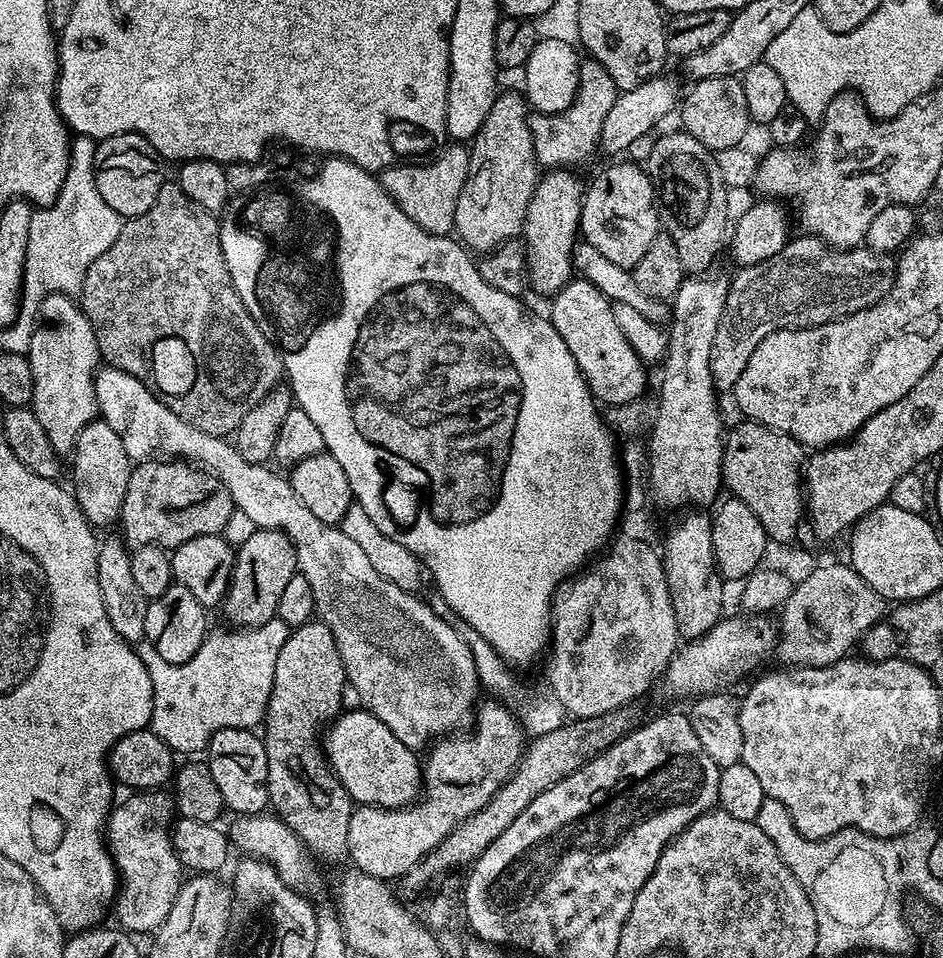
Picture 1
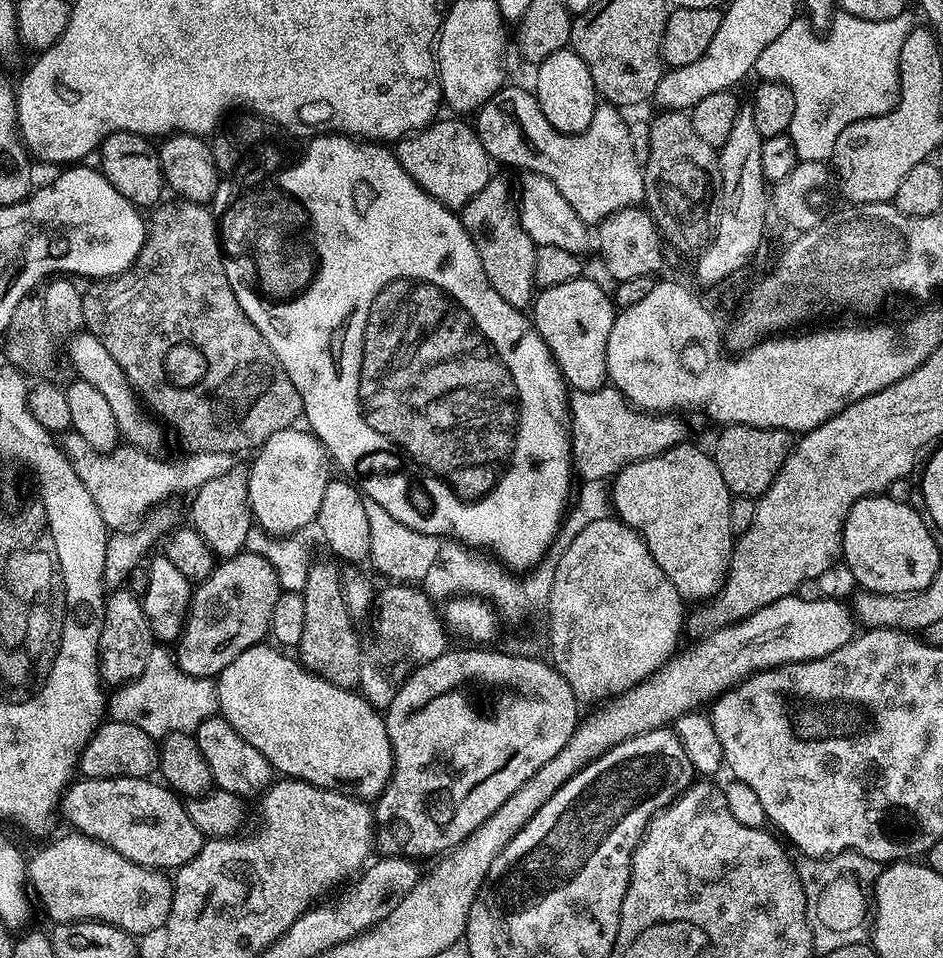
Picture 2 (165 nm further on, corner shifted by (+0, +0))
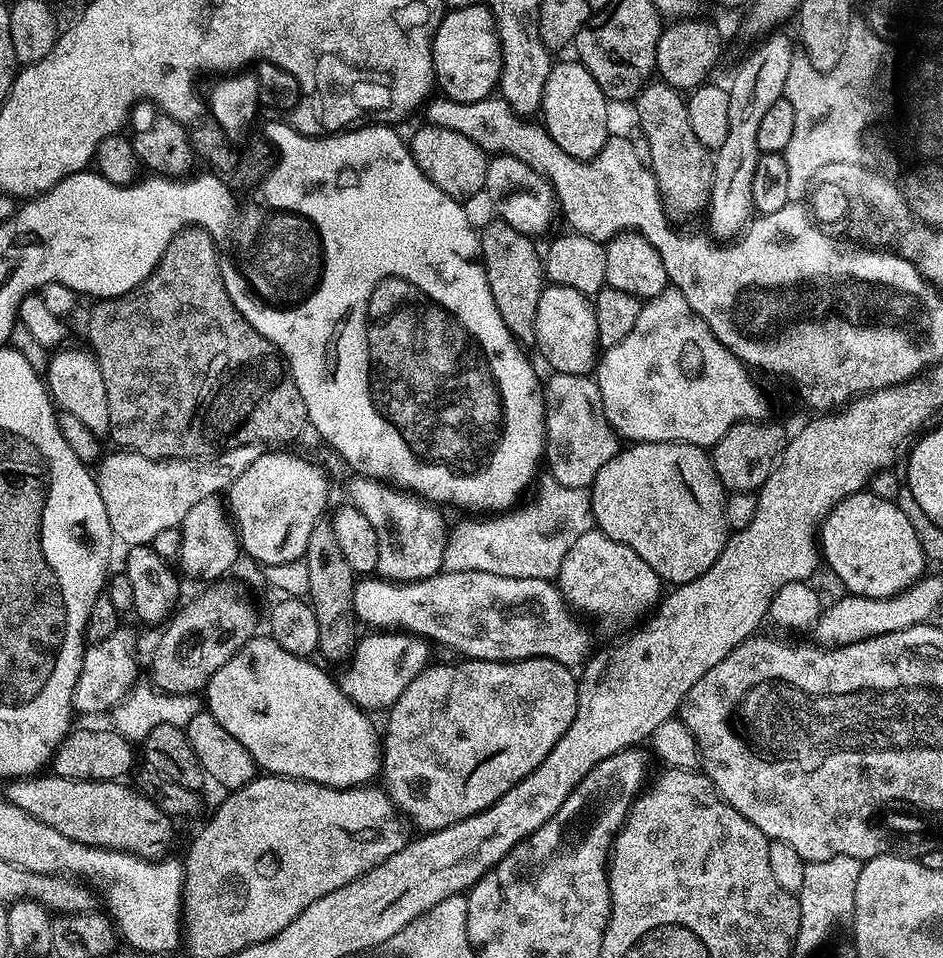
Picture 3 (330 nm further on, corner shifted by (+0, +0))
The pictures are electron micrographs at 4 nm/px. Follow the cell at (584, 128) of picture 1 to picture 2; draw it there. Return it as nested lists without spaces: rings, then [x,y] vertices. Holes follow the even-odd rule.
[[[505,86],[499,88],[498,91],[480,107],[480,111],[475,113],[474,127],[478,138],[482,142],[482,146],[486,146],[486,150],[492,155],[493,161],[500,163],[501,160],[502,163],[509,164],[512,168],[520,168],[519,170],[523,170],[524,172],[542,174],[542,178],[550,178],[550,182],[554,182],[554,186],[558,186],[562,198],[566,198],[566,202],[570,202],[570,206],[574,206],[574,214],[578,214],[578,218],[582,218],[582,222],[586,222],[590,226],[596,226],[610,214],[614,214],[623,208],[639,205],[644,199],[644,170],[642,165],[634,158],[634,146],[630,146],[630,134],[632,133],[632,129],[629,121],[624,121],[624,116],[625,113],[617,108],[615,104],[607,102],[597,103],[596,109],[594,110],[594,118],[590,118],[590,126],[586,126],[586,130],[579,132],[577,136],[571,136],[565,132],[554,130],[554,126],[550,126],[550,122],[546,122],[546,114],[542,114],[542,110],[534,106],[534,96],[529,89],[527,92],[524,88]]]

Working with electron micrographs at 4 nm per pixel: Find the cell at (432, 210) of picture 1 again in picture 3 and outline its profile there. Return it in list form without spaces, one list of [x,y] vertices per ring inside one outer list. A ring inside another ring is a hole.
[[[425,123],[423,127],[413,134],[412,140],[410,136],[412,157],[414,162],[418,162],[418,170],[422,170],[422,174],[426,174],[426,178],[430,178],[430,182],[434,182],[434,186],[438,186],[438,190],[442,190],[448,196],[453,196],[455,200],[468,202],[471,196],[481,195],[486,182],[489,153],[483,152],[474,142],[470,142],[470,138],[458,134],[458,130],[446,130],[442,126],[434,126],[430,123]]]

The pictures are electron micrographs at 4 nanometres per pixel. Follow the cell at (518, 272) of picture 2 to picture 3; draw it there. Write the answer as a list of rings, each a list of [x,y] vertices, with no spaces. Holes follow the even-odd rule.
[[[495,223],[486,225],[484,232],[479,233],[486,282],[490,286],[490,294],[494,294],[496,312],[502,314],[502,322],[506,322],[506,330],[518,345],[532,346],[536,343],[534,318],[538,318],[538,298],[542,298],[542,290],[546,286],[546,264],[533,237],[524,236],[509,224]]]

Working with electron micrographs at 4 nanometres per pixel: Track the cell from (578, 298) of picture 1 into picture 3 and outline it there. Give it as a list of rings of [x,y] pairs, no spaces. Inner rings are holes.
[[[549,283],[542,290],[542,298],[538,298],[538,318],[534,318],[534,330],[536,331],[535,351],[540,351],[540,356],[546,363],[552,367],[553,373],[561,372],[562,374],[578,374],[579,376],[587,376],[595,369],[598,363],[598,322],[596,321],[596,309],[593,301],[585,296],[583,292],[574,290],[570,286],[562,286],[561,284]]]

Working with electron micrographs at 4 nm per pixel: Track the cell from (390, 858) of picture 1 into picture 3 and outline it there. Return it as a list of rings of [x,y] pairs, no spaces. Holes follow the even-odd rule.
[[[534,658],[533,660],[469,660],[459,661],[461,664],[436,664],[420,672],[414,680],[402,692],[402,698],[394,702],[387,709],[388,725],[382,728],[382,781],[388,796],[410,820],[411,818],[422,828],[425,833],[437,832],[451,824],[462,822],[466,818],[478,815],[482,810],[489,808],[506,790],[510,790],[526,774],[530,774],[554,750],[558,738],[570,730],[570,722],[574,722],[578,710],[578,680],[573,669],[546,658]]]

